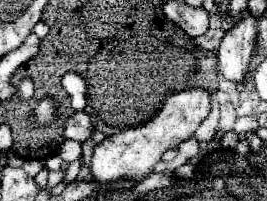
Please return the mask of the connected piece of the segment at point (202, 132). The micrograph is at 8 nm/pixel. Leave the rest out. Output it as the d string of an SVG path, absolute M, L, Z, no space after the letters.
M215 95L212 96L211 103L211 111L208 117L206 117L206 121L204 121L204 123L196 129L196 133L194 133L194 139L196 139L198 145L200 145L200 151L206 149L206 145L212 141L212 137L214 137L214 133L216 133L216 129L218 129L220 110Z

